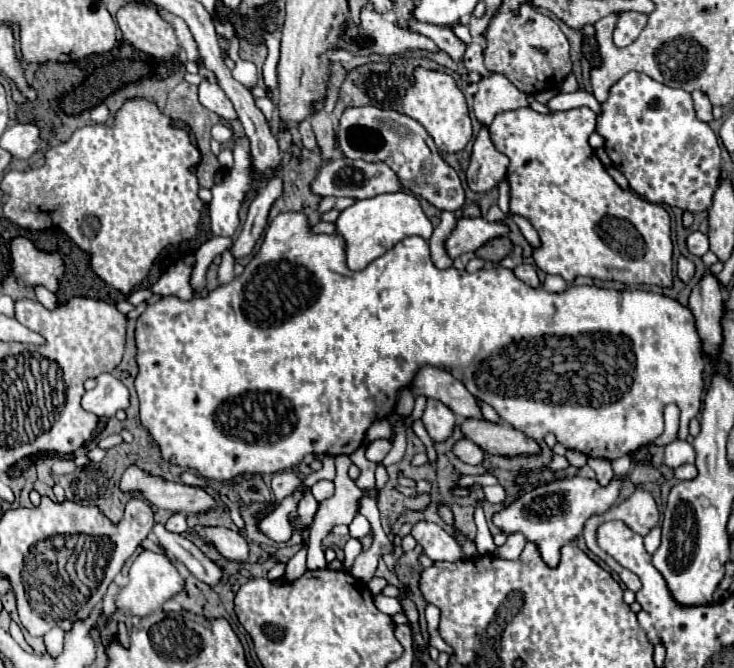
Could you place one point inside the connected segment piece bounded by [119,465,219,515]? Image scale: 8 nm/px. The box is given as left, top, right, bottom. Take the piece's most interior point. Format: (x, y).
(176, 497)

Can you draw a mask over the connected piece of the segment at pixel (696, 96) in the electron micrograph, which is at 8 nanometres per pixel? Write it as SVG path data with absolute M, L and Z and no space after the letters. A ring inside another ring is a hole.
M693 91L691 93L693 95L693 101L695 101L695 111L697 111L697 117L701 119L701 121L713 121L713 115L711 115L711 101L709 101L709 97L705 95L705 93L701 93L701 91Z

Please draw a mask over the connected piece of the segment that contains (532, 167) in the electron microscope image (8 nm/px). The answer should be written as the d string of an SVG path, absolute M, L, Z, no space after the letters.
M521 107L499 113L499 117L495 117L489 125L491 141L511 161L507 167L511 213L519 213L529 219L541 239L541 245L533 249L535 265L545 273L561 275L565 281L573 281L577 275L583 275L623 281L627 285L671 287L673 243L669 213L661 205L649 203L633 191L617 187L603 163L597 159L595 151L589 147L587 139L593 131L595 113L587 107L547 115L537 113L531 107Z

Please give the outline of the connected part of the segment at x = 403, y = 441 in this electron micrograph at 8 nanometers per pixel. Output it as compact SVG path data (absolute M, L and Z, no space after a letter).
M399 416L394 427L395 439L393 441L393 447L383 460L384 466L399 463L405 454L405 450L407 447L407 429L403 421L404 417Z

